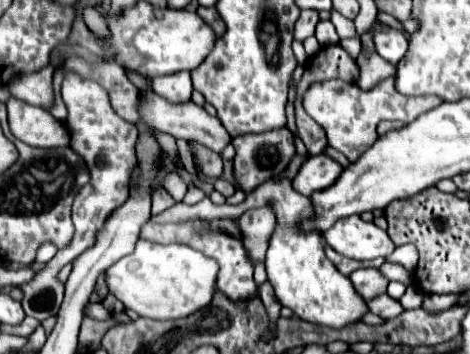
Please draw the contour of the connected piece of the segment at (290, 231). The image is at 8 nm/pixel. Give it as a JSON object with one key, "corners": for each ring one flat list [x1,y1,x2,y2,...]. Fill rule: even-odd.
{"corners":[[288,179,284,181,266,181,256,191,252,191,240,205,214,205,209,197,202,199,196,205,176,203,170,209,166,209,160,215,152,215,150,221,154,223,180,223,188,219,233,219,240,216,250,208,272,207,276,213,276,229,266,253,266,273,268,281,274,287,274,293,278,301,294,311,296,317,302,317,306,321,318,323,318,325,330,325,334,329,340,329,352,321,360,321,360,317,368,311,366,301,356,293,350,279,344,277,324,255,324,243,322,235,316,231,304,231,302,223,310,221,314,217,312,201,304,199,304,195,296,193]]}

